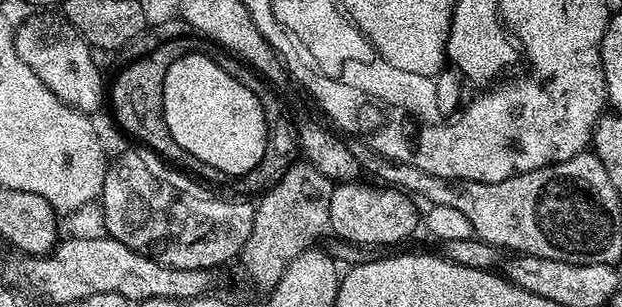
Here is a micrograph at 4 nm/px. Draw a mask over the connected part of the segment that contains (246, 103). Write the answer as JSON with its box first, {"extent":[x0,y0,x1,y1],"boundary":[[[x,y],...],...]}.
{"extent":[166,54,266,177],"boundary":[[[192,54],[173,62],[172,69],[166,78],[168,103],[174,106],[172,113],[172,132],[181,149],[192,156],[205,159],[208,165],[220,169],[226,177],[247,175],[256,165],[260,165],[260,157],[264,157],[266,148],[266,118],[262,112],[263,100],[258,99],[248,89],[234,79],[214,60],[204,55]]]}

